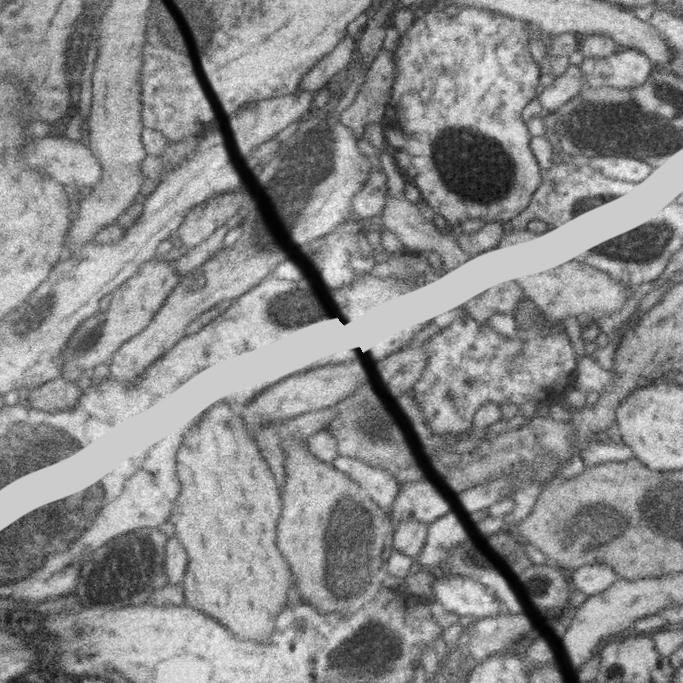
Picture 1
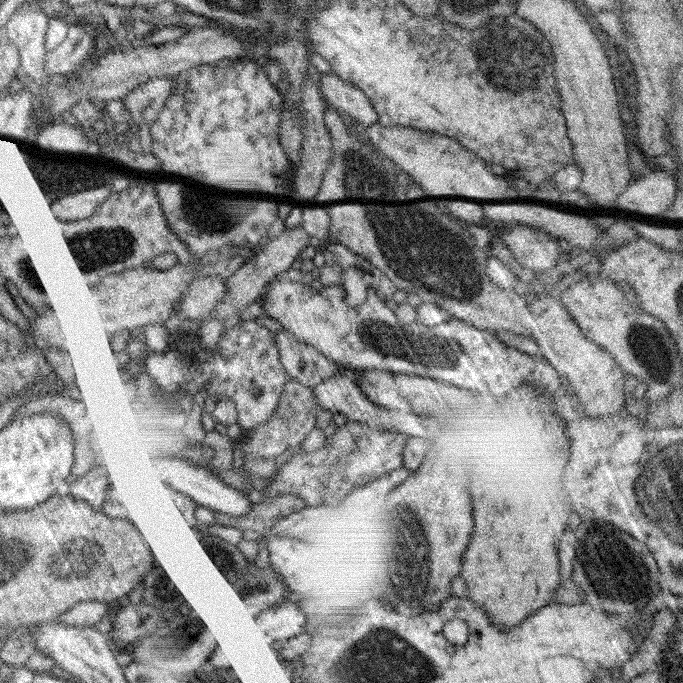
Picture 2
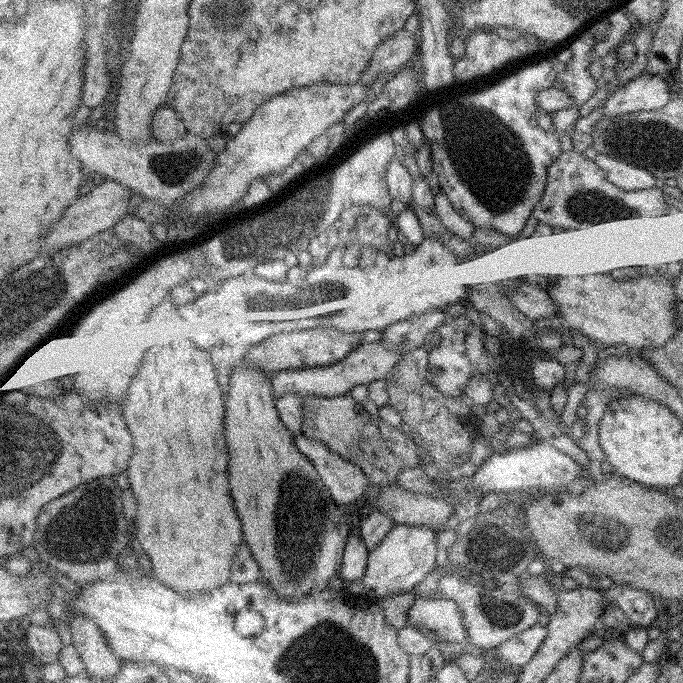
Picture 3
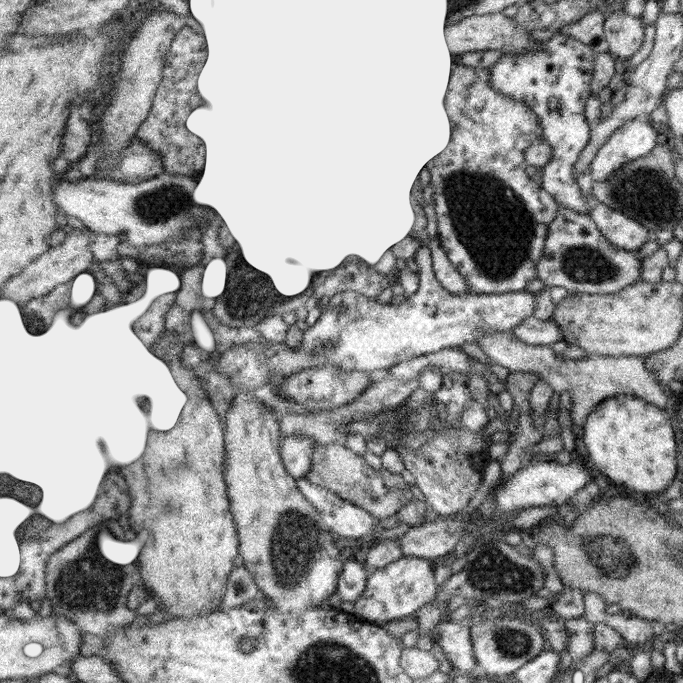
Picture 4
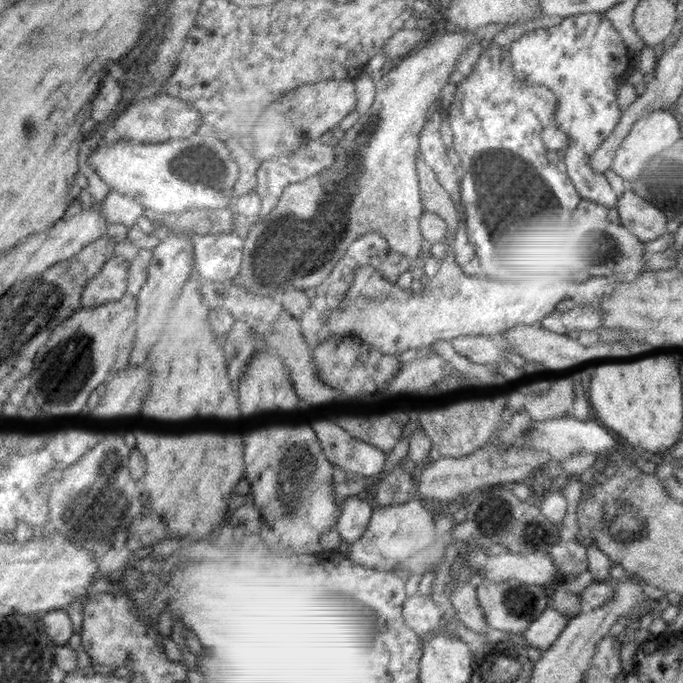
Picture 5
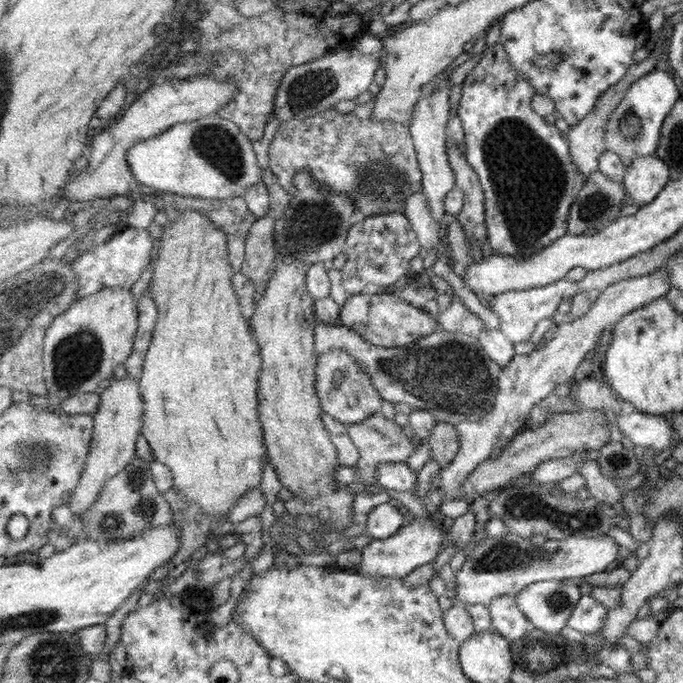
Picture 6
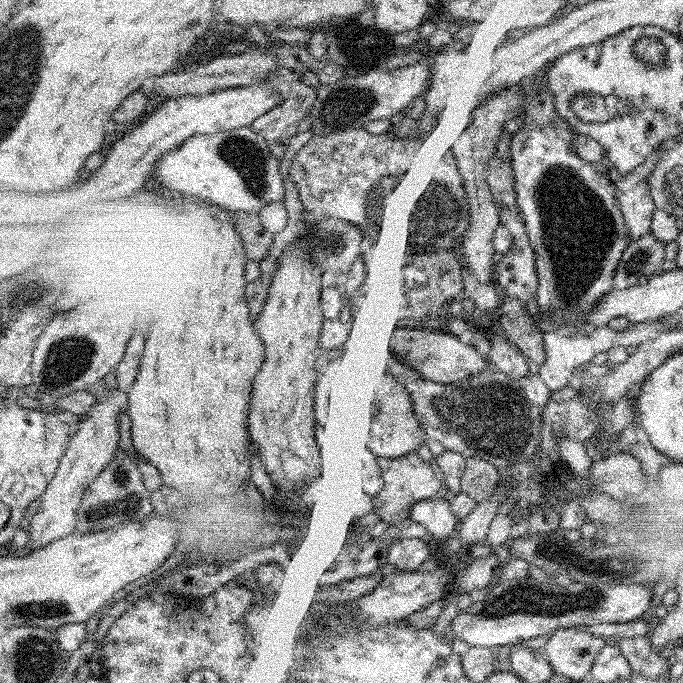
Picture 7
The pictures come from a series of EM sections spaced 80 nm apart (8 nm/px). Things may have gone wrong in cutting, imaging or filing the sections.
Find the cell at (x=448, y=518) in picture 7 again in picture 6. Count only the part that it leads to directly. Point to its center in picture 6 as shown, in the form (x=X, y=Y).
(x=396, y=476)

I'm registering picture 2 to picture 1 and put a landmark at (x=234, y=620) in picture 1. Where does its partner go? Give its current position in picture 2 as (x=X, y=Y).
(x=519, y=621)

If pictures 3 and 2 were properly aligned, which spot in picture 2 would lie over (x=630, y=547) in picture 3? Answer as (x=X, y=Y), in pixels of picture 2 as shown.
(x=34, y=577)

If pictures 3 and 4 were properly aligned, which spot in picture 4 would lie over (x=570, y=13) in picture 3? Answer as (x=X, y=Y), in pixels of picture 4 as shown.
(x=536, y=35)

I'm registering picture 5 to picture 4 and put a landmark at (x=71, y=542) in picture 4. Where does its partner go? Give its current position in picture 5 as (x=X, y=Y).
(x=74, y=468)

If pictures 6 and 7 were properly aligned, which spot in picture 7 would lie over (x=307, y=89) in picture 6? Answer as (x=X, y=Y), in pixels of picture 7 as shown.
(x=333, y=109)

